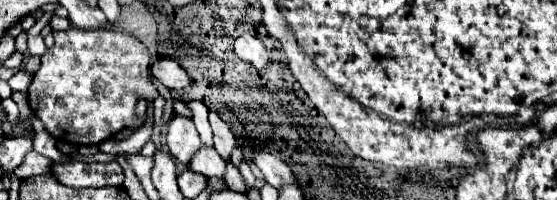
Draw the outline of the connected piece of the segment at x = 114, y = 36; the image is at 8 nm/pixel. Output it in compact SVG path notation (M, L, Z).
M70 26L64 32L54 32L54 46L42 54L40 70L32 76L32 84L28 88L28 102L34 114L42 120L44 128L56 140L74 146L100 144L124 128L144 124L144 120L138 120L134 114L136 100L138 98L154 100L156 96L160 96L148 76L148 68L150 68L150 52L136 38L116 28L82 30Z

